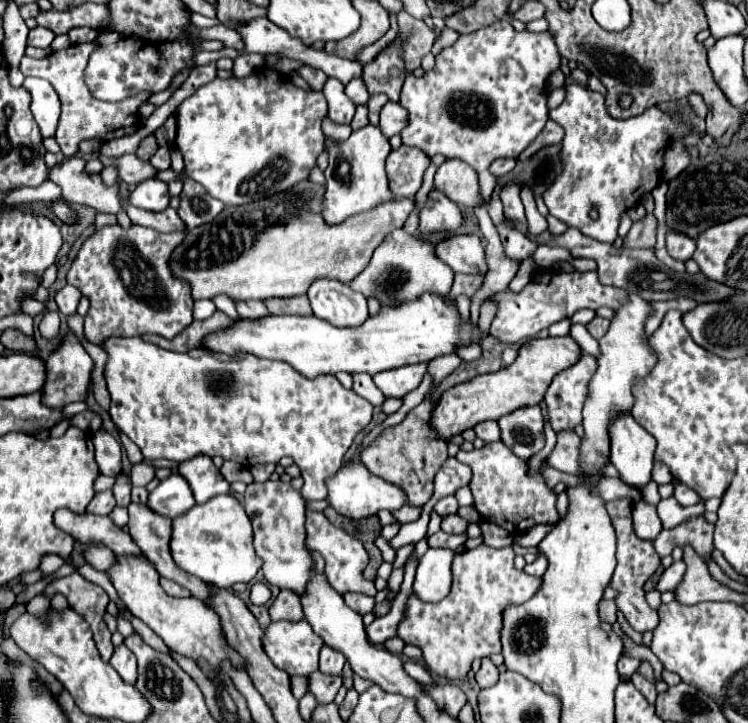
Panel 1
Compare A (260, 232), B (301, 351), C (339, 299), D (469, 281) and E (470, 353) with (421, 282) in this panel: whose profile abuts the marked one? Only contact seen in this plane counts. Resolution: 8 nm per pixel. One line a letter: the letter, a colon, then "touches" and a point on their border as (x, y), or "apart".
A: touches (373, 251)
B: touches (415, 299)
C: touches (356, 291)
D: touches (451, 285)
E: apart

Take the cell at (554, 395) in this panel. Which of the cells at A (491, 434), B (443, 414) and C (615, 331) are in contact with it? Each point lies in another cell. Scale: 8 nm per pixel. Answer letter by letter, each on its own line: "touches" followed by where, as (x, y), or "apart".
A: apart
B: touches (560, 372)
C: touches (589, 389)

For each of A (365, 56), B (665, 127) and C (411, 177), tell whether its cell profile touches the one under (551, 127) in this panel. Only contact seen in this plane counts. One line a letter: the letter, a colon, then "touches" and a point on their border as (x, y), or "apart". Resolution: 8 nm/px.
A: apart
B: touches (561, 128)
C: apart

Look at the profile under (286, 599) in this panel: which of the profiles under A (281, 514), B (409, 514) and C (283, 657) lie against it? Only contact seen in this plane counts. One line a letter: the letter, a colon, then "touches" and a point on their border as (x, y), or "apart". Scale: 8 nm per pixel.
A: touches (290, 589)
B: apart
C: touches (288, 620)

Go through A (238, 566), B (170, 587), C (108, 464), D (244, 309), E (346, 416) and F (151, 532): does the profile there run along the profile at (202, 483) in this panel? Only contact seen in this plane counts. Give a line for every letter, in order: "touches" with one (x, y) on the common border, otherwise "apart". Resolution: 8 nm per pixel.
A: touches (213, 497)
B: apart
C: apart
D: apart
E: touches (196, 456)
F: apart

